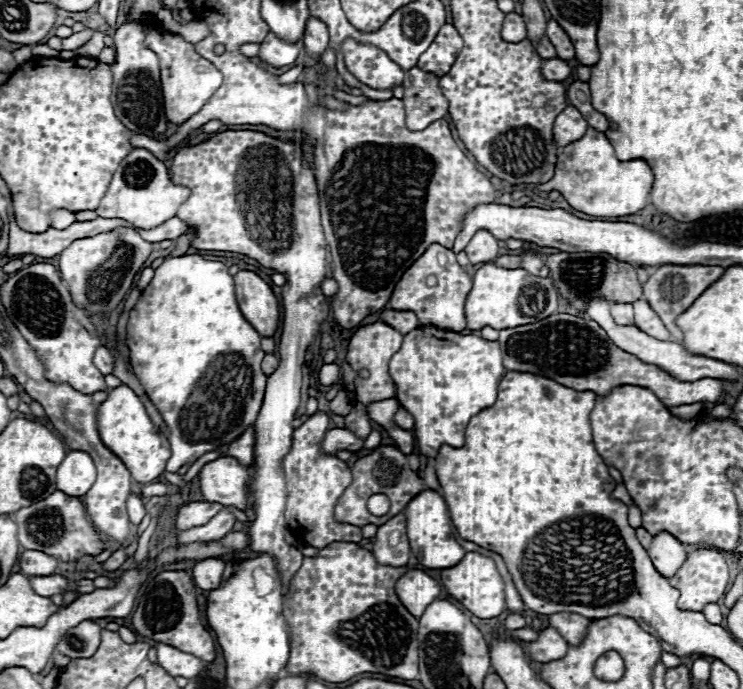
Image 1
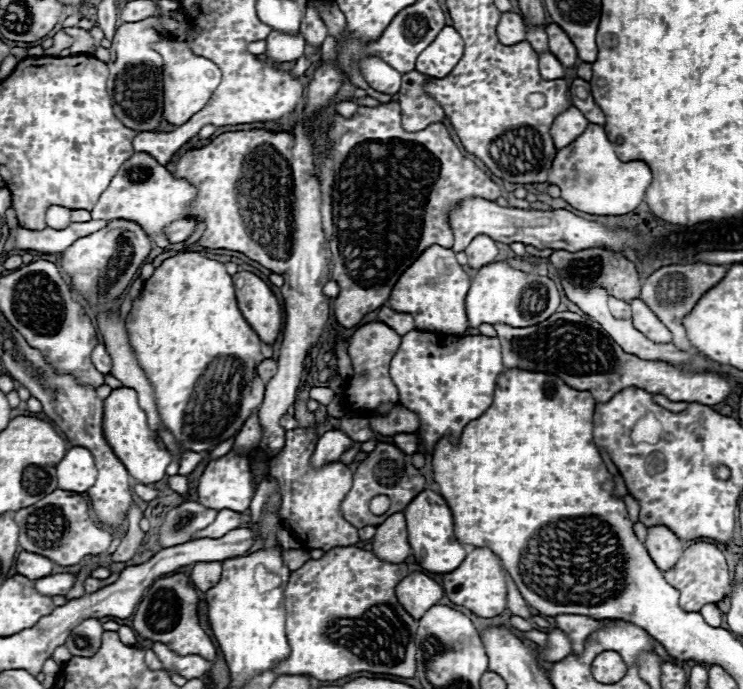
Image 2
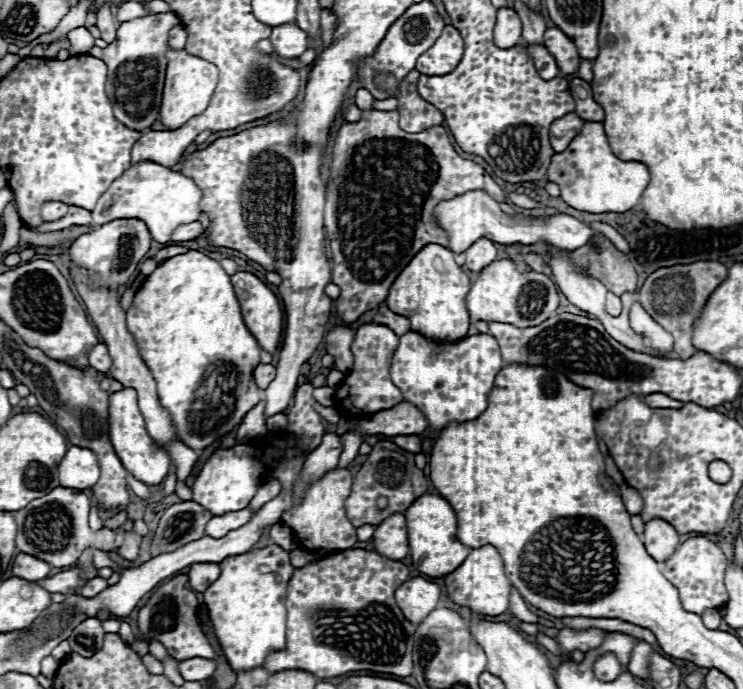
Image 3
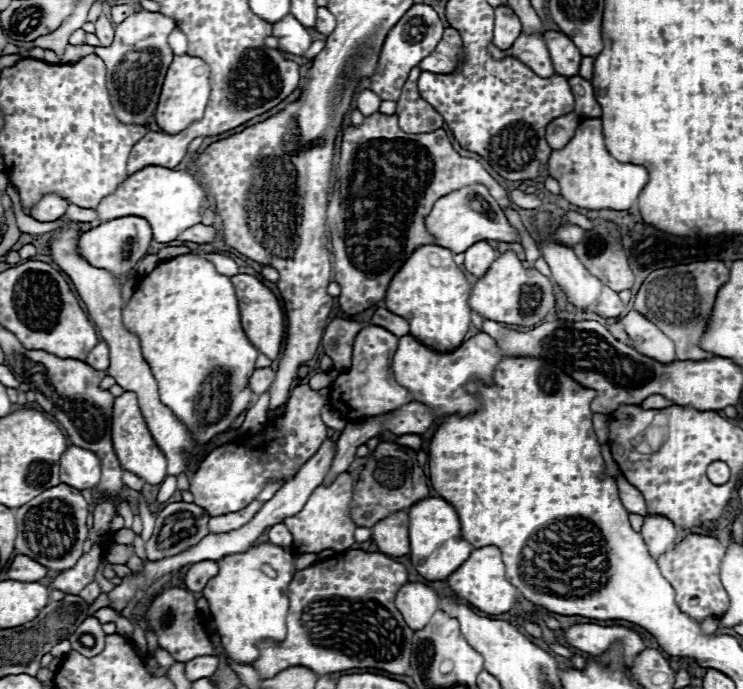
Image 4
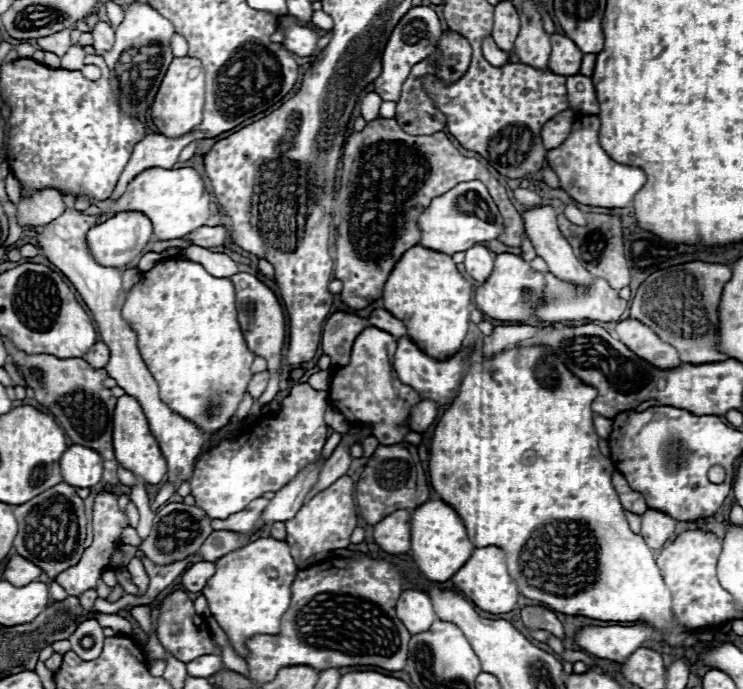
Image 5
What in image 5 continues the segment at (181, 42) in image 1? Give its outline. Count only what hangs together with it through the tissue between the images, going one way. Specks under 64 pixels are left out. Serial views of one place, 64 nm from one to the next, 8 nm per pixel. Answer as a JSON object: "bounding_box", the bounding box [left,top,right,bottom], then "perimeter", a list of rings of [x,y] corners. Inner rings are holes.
{"bounding_box":[152,56,204,138],"perimeter":[[[184,56],[174,58],[158,92],[152,102],[152,120],[160,134],[168,138],[178,138],[188,134],[194,126],[202,122],[202,106],[204,106],[204,70],[196,58]]]}

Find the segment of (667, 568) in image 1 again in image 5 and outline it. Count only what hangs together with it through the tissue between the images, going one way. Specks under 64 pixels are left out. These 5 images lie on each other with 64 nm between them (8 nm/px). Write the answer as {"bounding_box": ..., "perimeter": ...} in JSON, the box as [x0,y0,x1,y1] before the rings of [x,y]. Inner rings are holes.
{"bounding_box":[640,508,676,550],"perimeter":[[[648,508],[642,514],[640,536],[646,540],[646,544],[652,550],[662,550],[674,538],[674,526],[676,526],[676,520],[672,520],[666,512]]]}

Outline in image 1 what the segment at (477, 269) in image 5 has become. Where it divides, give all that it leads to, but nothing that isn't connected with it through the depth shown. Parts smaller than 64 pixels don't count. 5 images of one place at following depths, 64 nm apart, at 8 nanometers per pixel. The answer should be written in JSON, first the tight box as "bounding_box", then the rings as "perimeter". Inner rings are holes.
{"bounding_box":[464,230,498,264],"perimeter":[[[480,230],[478,234],[474,234],[474,238],[470,240],[470,244],[464,250],[470,258],[472,264],[486,264],[486,262],[494,262],[498,256],[498,240],[486,232]]]}

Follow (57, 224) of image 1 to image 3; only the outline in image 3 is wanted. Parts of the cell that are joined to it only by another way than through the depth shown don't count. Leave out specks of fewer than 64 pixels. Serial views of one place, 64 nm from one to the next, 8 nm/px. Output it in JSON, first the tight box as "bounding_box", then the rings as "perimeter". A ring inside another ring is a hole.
{"bounding_box":[40,200,68,222],"perimeter":[[[48,200],[40,208],[40,216],[44,222],[60,220],[62,216],[66,216],[66,212],[68,212],[68,206],[64,202],[58,202],[58,200]]]}

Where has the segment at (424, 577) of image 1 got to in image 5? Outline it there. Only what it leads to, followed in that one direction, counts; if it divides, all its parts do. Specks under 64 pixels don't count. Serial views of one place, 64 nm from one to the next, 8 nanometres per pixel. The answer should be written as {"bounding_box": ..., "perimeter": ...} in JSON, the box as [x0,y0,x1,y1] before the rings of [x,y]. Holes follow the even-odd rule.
{"bounding_box":[396,590,436,634],"perimeter":[[[404,590],[398,598],[396,612],[400,622],[406,626],[410,634],[420,634],[422,630],[430,630],[436,620],[432,602],[422,590]]]}

